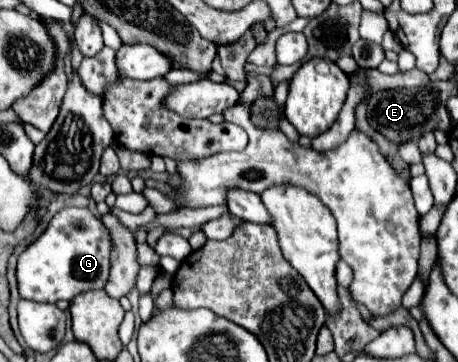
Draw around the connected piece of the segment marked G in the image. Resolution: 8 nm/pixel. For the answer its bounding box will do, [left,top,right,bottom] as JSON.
[17,208,111,302]

